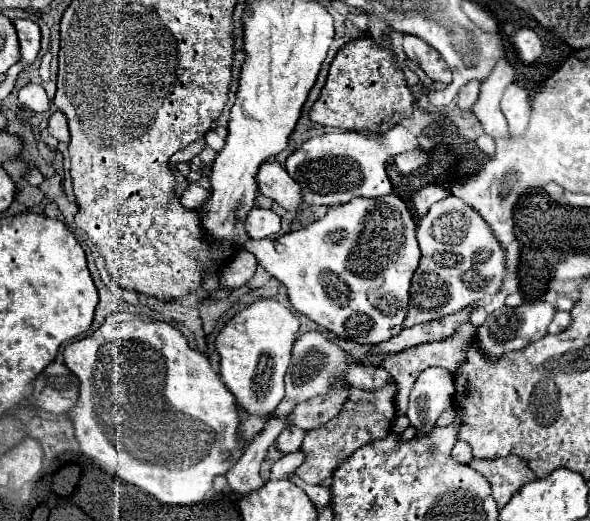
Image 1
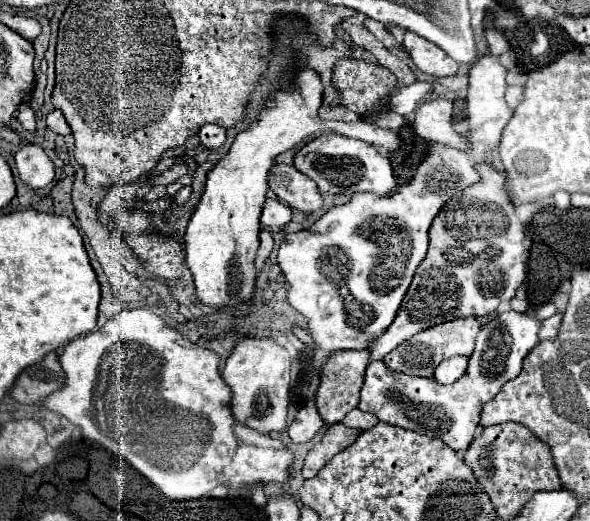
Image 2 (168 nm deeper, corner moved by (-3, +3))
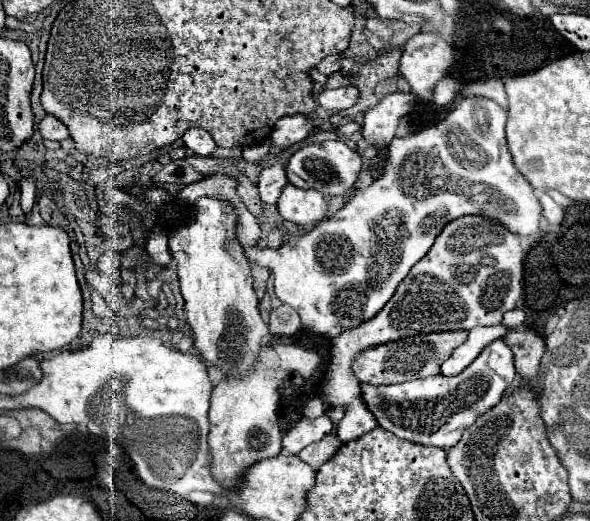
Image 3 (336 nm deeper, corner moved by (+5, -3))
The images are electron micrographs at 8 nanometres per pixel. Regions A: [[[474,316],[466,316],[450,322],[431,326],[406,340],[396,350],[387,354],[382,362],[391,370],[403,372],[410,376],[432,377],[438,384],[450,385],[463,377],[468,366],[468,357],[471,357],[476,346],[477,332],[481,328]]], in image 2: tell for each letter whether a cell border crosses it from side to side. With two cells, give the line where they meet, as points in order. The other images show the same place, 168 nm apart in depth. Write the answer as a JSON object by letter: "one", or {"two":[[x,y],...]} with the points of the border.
{"A":{"two":[[467,357],[455,355],[443,359],[432,371],[432,376]]}}

